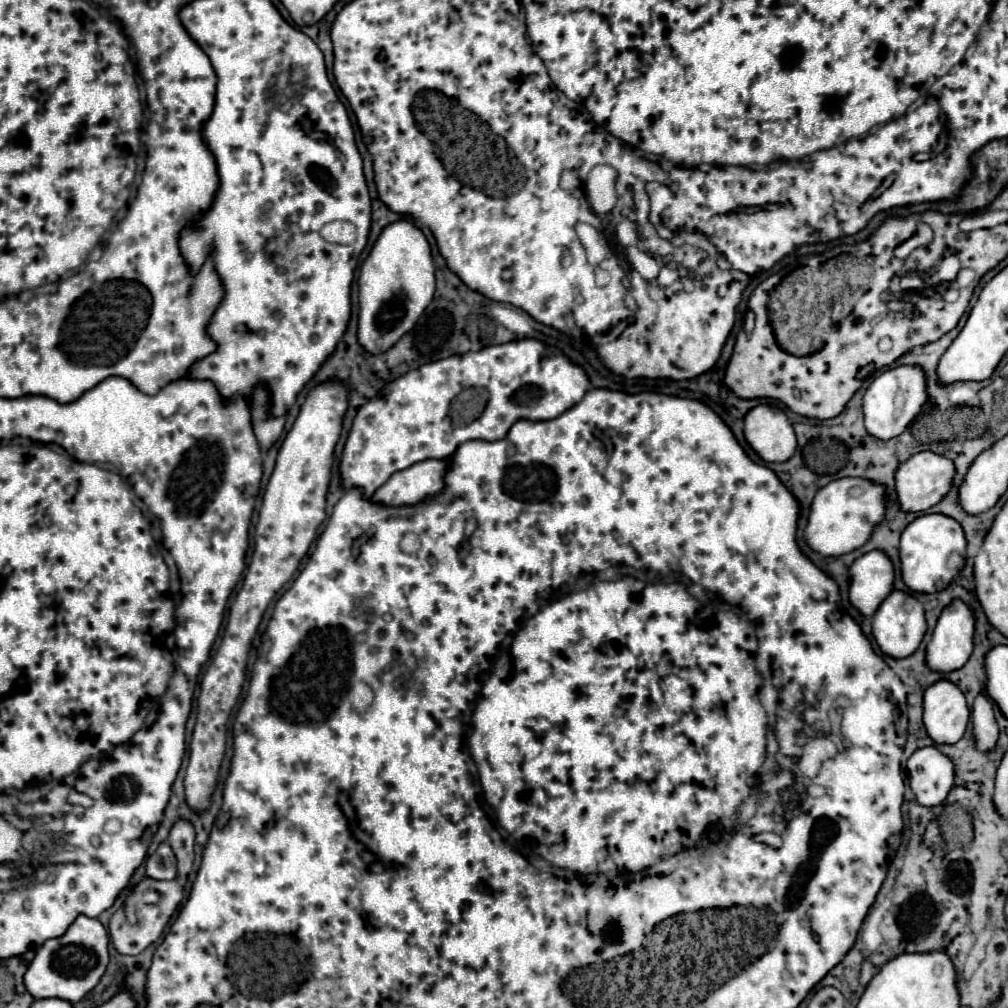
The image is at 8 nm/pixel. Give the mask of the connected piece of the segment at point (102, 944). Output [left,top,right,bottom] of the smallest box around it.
[24,916,108,1002]

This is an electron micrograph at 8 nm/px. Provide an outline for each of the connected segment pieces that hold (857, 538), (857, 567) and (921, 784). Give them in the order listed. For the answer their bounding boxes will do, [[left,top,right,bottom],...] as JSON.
[[804,478,884,556],[848,550,894,618],[908,746,954,806]]

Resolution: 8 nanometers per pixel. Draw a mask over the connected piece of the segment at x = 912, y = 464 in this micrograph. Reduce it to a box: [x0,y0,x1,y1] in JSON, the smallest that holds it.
[894,452,956,512]

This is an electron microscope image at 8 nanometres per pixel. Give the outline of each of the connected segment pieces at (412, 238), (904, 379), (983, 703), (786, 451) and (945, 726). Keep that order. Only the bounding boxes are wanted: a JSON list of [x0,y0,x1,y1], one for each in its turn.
[[358,220,434,354],[862,366,926,440],[972,694,998,752],[744,404,796,462],[924,680,970,744]]

